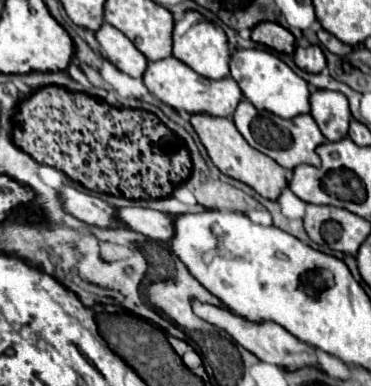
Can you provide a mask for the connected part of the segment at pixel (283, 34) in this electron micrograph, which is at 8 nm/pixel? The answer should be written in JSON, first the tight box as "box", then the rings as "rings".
{"box":[252,21,296,53],"rings":[[[270,21],[258,23],[252,29],[252,41],[266,45],[268,49],[274,49],[278,53],[294,53],[294,49],[296,49],[294,35],[288,29],[284,29],[282,25],[270,23]]]}

